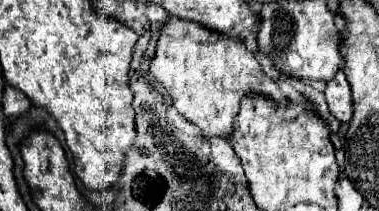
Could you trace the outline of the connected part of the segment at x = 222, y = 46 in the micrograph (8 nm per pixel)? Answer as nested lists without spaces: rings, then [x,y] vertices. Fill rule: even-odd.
[[[165,20],[151,62],[151,74],[161,80],[173,106],[187,120],[195,122],[207,138],[231,136],[241,96],[249,92],[261,92],[277,104],[287,104],[287,96],[281,92],[279,84],[261,70],[253,52],[247,50],[241,38],[215,32],[193,20]]]

